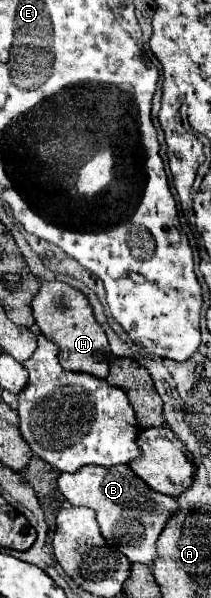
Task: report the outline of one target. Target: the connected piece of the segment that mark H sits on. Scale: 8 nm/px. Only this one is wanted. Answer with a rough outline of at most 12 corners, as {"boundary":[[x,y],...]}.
{"boundary":[[45,281],[31,309],[69,371],[107,377],[107,335],[87,297]]}

